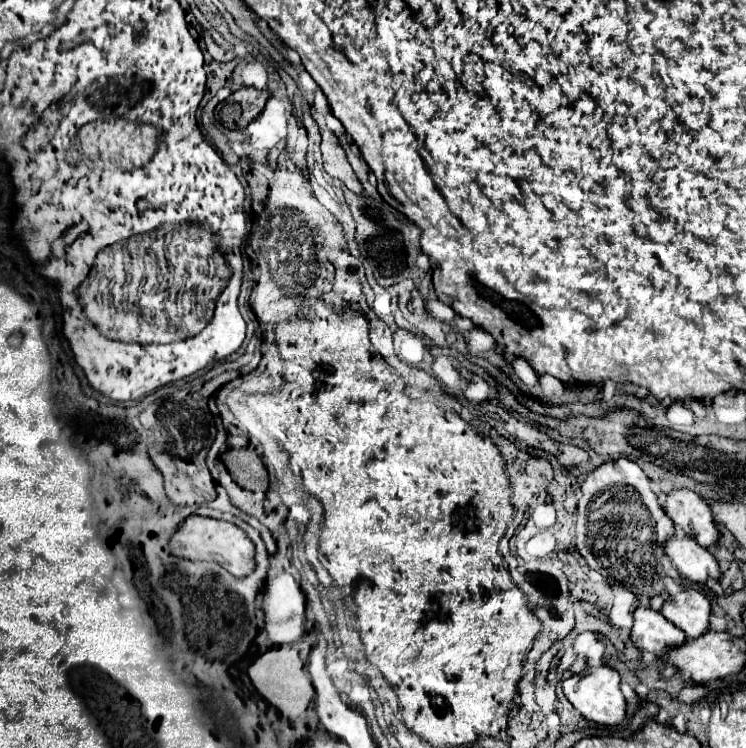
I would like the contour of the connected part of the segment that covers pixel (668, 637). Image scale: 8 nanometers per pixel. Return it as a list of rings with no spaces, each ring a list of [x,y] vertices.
[[[638,608],[634,612],[632,642],[640,650],[666,658],[668,648],[682,646],[686,642],[686,634],[670,624],[660,612],[652,608]]]

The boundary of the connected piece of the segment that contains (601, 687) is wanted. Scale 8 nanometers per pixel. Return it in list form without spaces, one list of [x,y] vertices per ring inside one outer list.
[[[608,666],[602,668],[588,668],[584,674],[572,676],[562,682],[564,694],[570,700],[570,704],[580,710],[580,714],[586,720],[592,720],[602,726],[620,726],[626,718],[626,698],[620,690],[620,674]]]

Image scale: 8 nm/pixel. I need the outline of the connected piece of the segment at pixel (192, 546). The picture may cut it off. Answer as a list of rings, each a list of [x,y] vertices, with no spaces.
[[[190,516],[176,530],[176,534],[172,536],[170,548],[172,548],[172,552],[176,556],[184,556],[184,558],[190,558],[190,560],[218,562],[226,570],[230,570],[232,574],[236,574],[236,578],[248,576],[256,568],[252,540],[238,526],[234,526],[230,522],[222,522],[222,520],[212,520],[212,518],[202,518],[202,516]]]

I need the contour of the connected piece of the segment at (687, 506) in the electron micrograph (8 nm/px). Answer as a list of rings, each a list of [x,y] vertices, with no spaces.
[[[674,490],[666,496],[664,510],[674,526],[682,528],[702,548],[710,548],[720,540],[720,530],[710,514],[708,502],[690,490]]]

